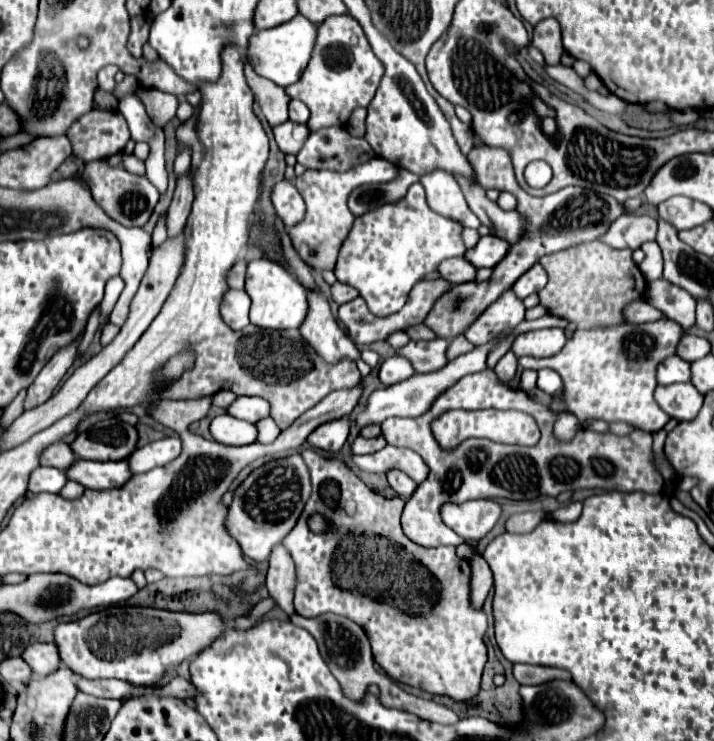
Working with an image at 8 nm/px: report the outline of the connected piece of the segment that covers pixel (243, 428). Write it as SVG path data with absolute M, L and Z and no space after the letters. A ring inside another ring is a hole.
M222 414L216 416L210 424L210 432L214 436L214 440L228 444L228 446L244 446L244 444L252 444L258 438L258 428L256 424L232 418L230 414Z

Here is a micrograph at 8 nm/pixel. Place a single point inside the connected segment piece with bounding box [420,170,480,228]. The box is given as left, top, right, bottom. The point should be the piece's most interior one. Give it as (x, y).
(444, 196)

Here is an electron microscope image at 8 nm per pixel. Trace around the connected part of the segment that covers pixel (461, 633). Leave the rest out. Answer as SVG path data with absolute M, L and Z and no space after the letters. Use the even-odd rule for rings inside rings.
M312 448L304 450L302 458L312 478L312 494L298 524L284 538L284 546L298 572L294 596L296 612L306 618L314 618L324 612L346 614L364 628L372 644L374 660L398 682L422 688L430 694L444 694L454 700L468 700L476 696L486 664L484 634L488 630L488 618L484 608L474 608L470 602L470 562L466 558L458 558L454 546L422 548L414 544L408 536L404 536L400 526L404 500L384 498L382 494L372 492L344 462L316 454ZM312 514L322 514L328 520L328 528L324 532L312 534L312 530L308 530L308 518ZM374 602L386 602L386 608L374 608L378 606Z

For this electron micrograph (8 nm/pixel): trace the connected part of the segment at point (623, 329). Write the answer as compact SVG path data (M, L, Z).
M670 318L646 324L622 324L598 330L576 330L574 338L550 358L522 356L518 364L522 368L540 370L552 368L562 376L564 390L560 400L566 410L572 412L580 422L596 418L606 422L626 422L644 432L658 432L666 426L670 416L660 410L654 400L656 368L664 358L676 354L676 346L684 336L684 328Z

